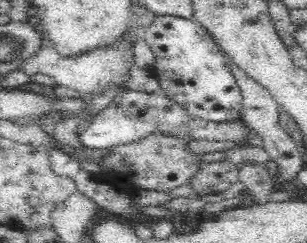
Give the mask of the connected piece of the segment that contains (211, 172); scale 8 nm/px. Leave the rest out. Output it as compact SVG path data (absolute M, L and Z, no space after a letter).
M220 161L206 164L191 180L191 186L198 196L220 194L239 181L238 166L232 162Z

